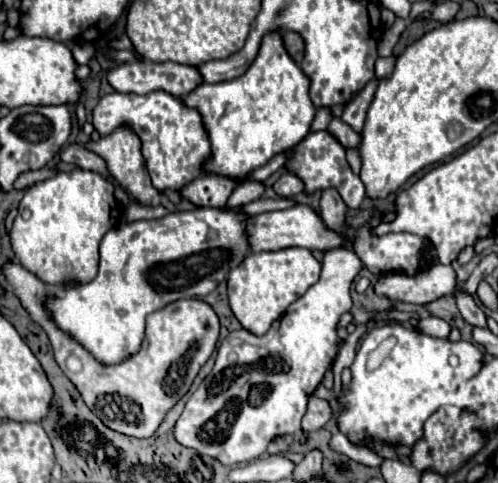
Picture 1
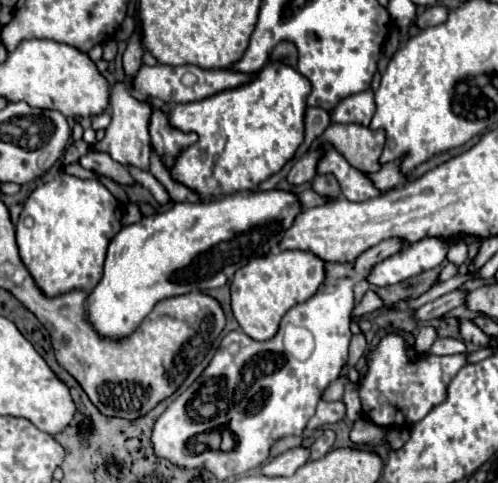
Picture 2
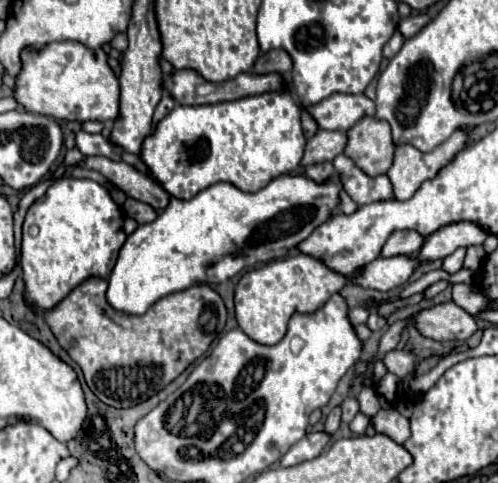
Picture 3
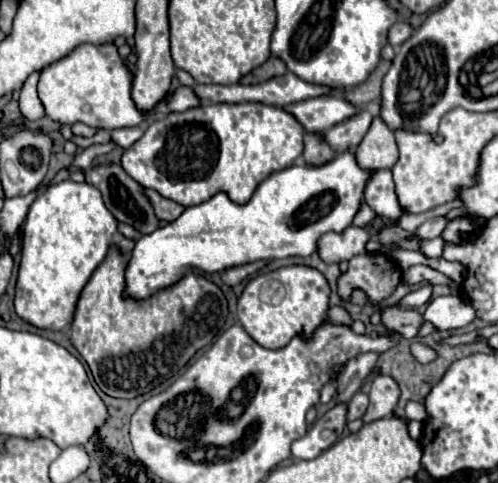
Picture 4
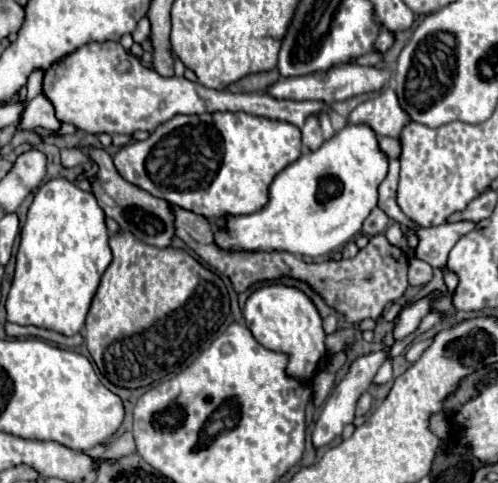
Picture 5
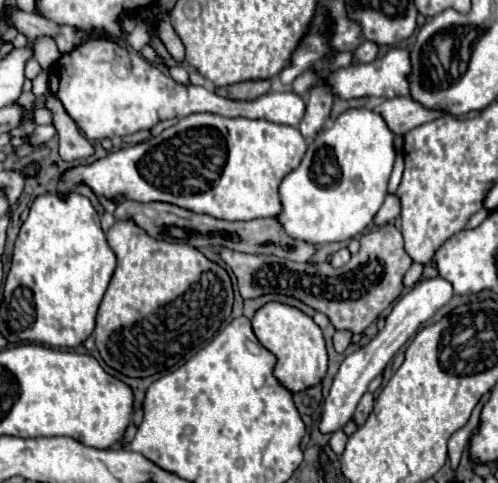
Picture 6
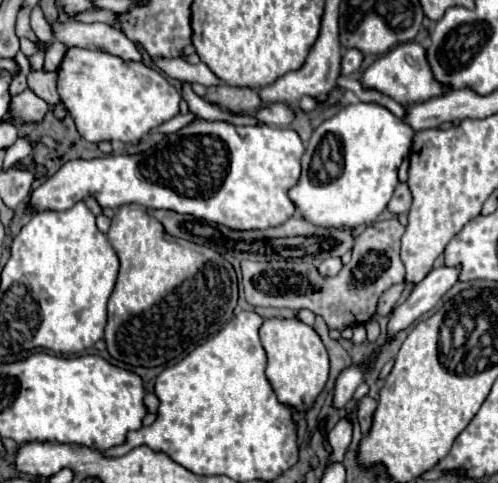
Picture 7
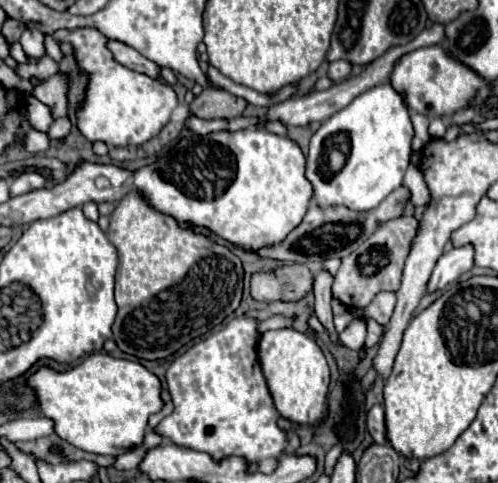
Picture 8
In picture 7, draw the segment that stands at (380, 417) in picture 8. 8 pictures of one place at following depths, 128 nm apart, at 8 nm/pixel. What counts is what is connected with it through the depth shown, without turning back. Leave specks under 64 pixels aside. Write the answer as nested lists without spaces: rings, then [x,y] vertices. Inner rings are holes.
[[[364,396],[358,400],[358,422],[362,428],[362,434],[368,436],[370,428],[372,428],[372,420],[374,420],[374,412],[376,412],[376,400],[372,400],[370,396]]]

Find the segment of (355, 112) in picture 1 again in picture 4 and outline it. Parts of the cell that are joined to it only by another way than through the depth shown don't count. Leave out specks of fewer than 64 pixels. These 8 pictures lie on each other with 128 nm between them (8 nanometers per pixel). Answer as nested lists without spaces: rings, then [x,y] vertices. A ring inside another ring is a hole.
[[[318,96],[304,102],[284,106],[288,114],[292,114],[308,132],[322,132],[330,126],[346,120],[356,112],[356,106],[336,96]]]

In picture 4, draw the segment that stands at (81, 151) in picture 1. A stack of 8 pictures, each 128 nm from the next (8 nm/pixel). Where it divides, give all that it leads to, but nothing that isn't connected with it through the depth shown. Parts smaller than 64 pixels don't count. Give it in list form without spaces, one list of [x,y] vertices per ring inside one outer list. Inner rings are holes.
[[[146,190],[146,192],[148,192],[148,198],[152,200],[152,206],[156,208],[156,216],[160,216],[160,220],[164,220],[164,222],[174,222],[186,210],[184,206],[160,196],[154,190]]]

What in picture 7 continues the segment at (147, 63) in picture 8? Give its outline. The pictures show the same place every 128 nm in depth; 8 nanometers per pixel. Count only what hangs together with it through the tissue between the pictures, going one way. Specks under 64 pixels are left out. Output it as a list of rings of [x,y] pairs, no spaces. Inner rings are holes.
[[[64,22],[64,24],[54,26],[52,32],[68,48],[80,46],[80,48],[90,48],[90,50],[102,50],[128,62],[142,62],[142,54],[136,50],[136,46],[120,30],[108,24]]]

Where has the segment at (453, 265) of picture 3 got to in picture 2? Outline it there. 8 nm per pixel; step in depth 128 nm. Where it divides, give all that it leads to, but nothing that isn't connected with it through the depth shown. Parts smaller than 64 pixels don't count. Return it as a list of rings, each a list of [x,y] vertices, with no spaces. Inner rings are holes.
[[[456,244],[456,246],[452,246],[450,252],[448,252],[448,260],[450,260],[452,264],[456,264],[456,266],[464,264],[464,262],[466,262],[466,256],[468,256],[466,244]]]

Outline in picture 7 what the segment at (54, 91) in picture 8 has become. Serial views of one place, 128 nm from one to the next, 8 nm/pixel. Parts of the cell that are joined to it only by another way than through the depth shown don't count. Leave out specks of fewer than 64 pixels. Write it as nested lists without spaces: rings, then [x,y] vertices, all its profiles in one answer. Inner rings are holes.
[[[26,88],[22,94],[18,94],[10,108],[14,110],[14,114],[18,116],[18,122],[40,122],[44,118],[44,114],[50,110],[50,106],[46,104],[46,100],[42,100],[40,96],[36,96],[30,88]]]

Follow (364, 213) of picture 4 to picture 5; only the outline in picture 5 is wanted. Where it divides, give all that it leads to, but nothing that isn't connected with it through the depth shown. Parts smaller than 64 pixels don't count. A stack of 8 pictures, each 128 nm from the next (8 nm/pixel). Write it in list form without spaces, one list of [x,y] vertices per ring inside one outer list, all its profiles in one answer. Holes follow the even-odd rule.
[[[374,208],[374,210],[370,212],[370,216],[368,216],[368,220],[364,220],[364,228],[362,228],[362,232],[368,234],[368,236],[374,236],[374,234],[386,232],[388,224],[390,224],[388,214],[386,214],[384,210],[380,210],[380,208]]]

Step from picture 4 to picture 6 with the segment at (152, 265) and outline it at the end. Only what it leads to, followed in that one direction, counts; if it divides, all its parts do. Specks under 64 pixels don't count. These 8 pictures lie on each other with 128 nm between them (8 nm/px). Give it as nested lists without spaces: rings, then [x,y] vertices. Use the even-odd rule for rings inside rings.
[[[350,108],[342,112],[330,124],[330,128],[324,126],[316,134],[314,144],[308,146],[300,166],[292,170],[280,184],[282,214],[278,216],[278,220],[282,222],[284,230],[290,236],[308,240],[312,244],[342,242],[364,232],[372,224],[374,216],[378,214],[388,194],[388,180],[392,174],[394,158],[398,154],[398,148],[394,146],[394,138],[396,134],[388,128],[386,120],[378,112],[368,108]]]

